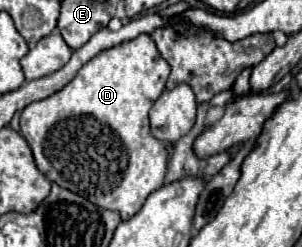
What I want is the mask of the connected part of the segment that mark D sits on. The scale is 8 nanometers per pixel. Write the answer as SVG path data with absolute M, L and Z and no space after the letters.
M147 34L97 54L63 90L29 104L21 112L21 134L33 150L39 172L61 188L81 194L95 206L117 210L123 220L137 214L147 196L163 186L167 172L165 142L157 140L149 126L149 110L165 90L167 78L169 64L161 58L157 46L153 46L151 36Z

